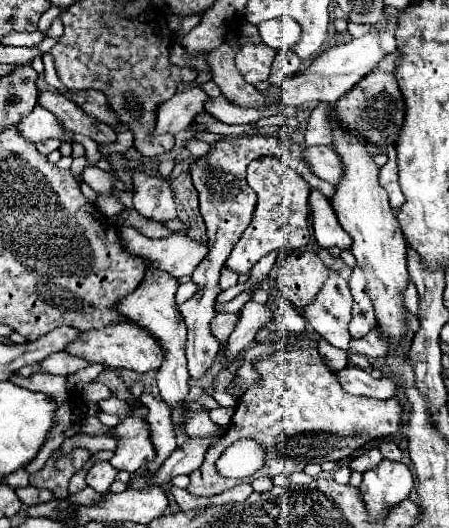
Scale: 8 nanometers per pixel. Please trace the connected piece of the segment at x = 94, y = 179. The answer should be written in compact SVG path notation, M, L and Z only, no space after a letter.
M85 168L83 180L97 192L97 194L111 194L113 192L113 174L103 172L99 168Z

